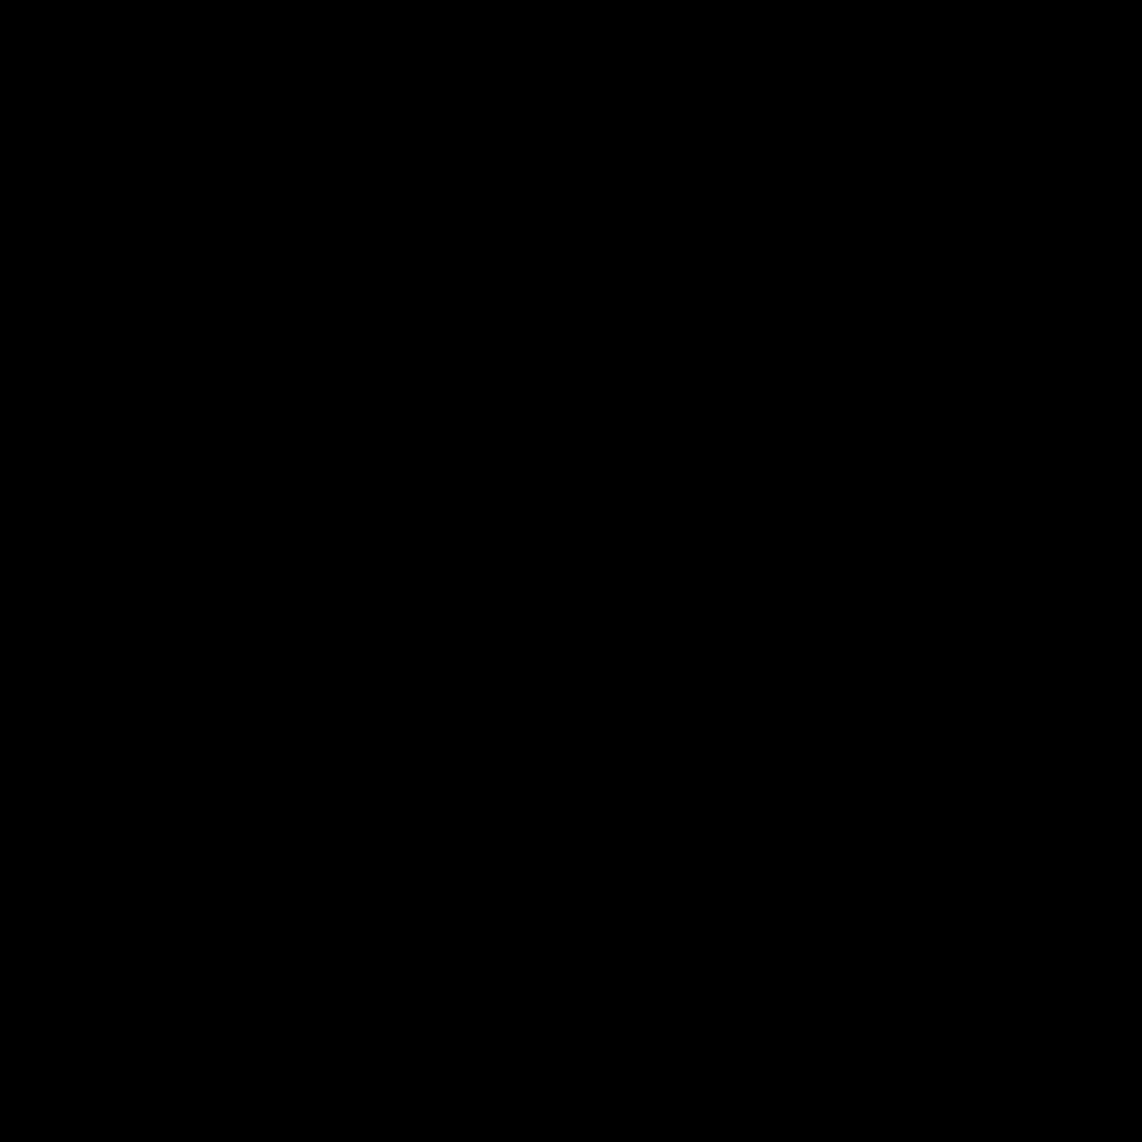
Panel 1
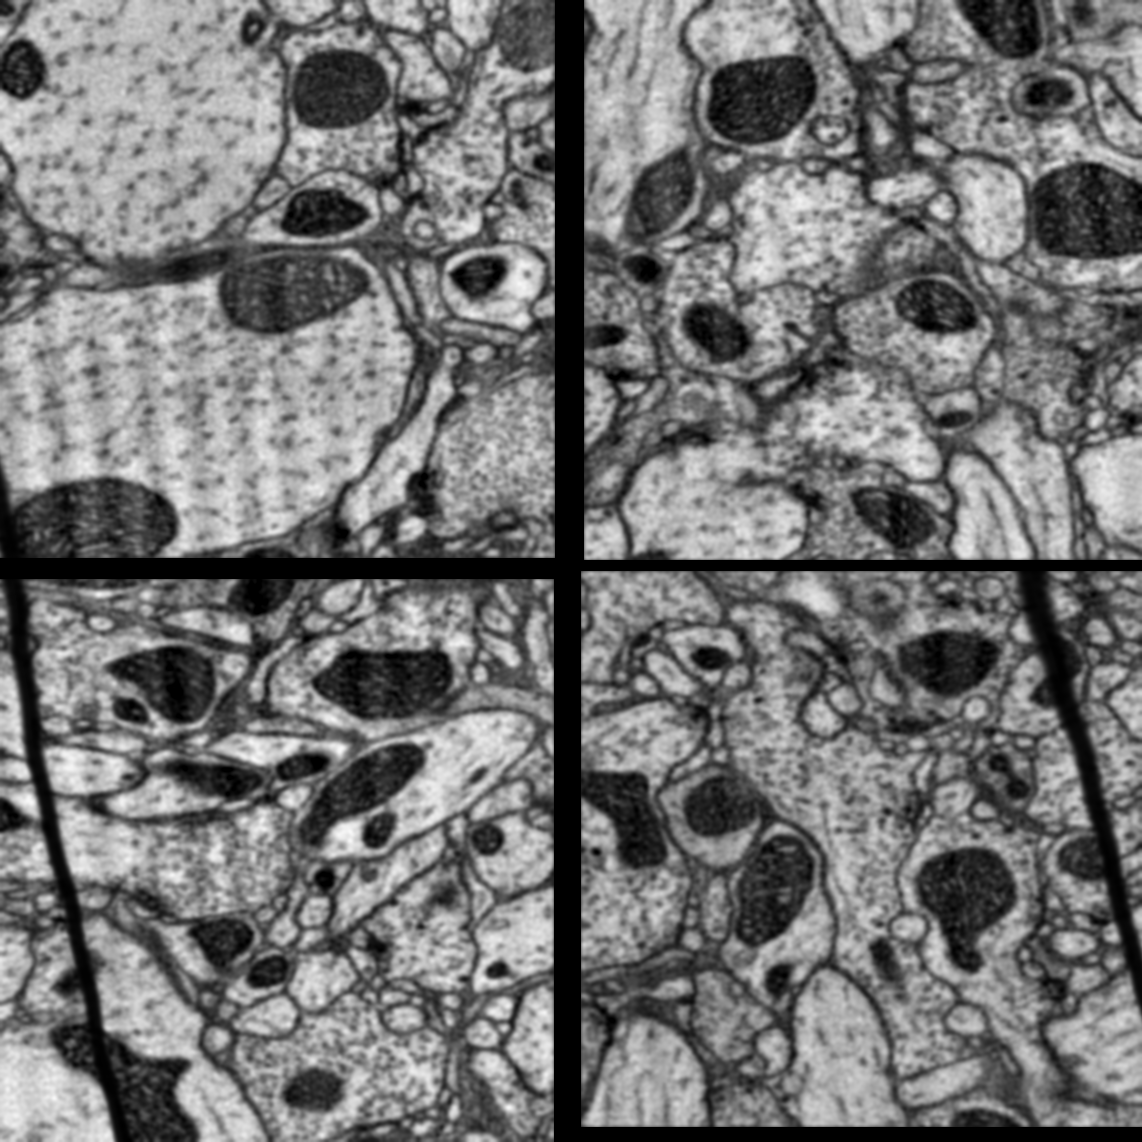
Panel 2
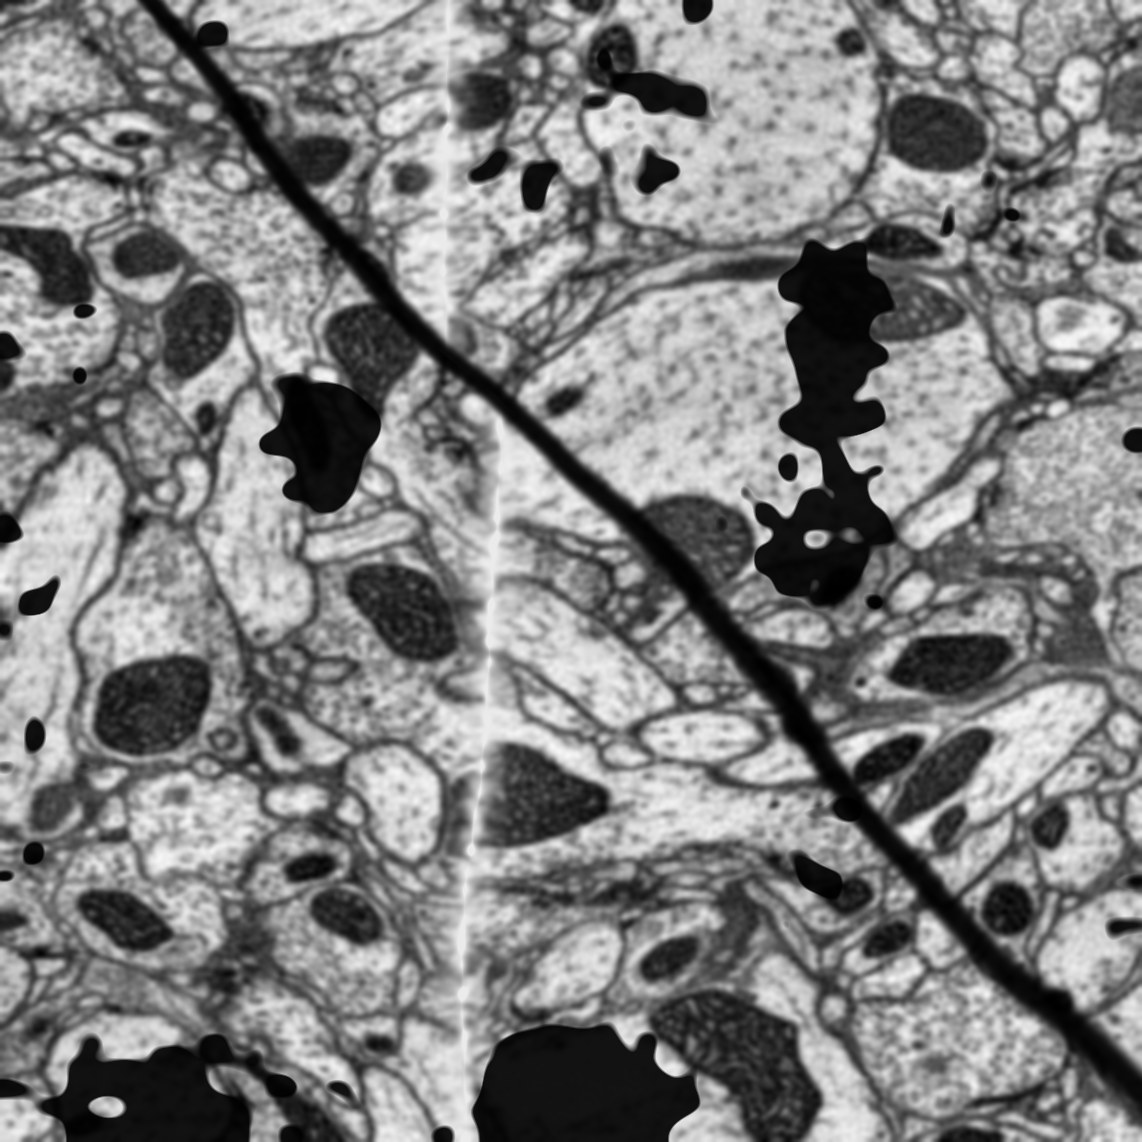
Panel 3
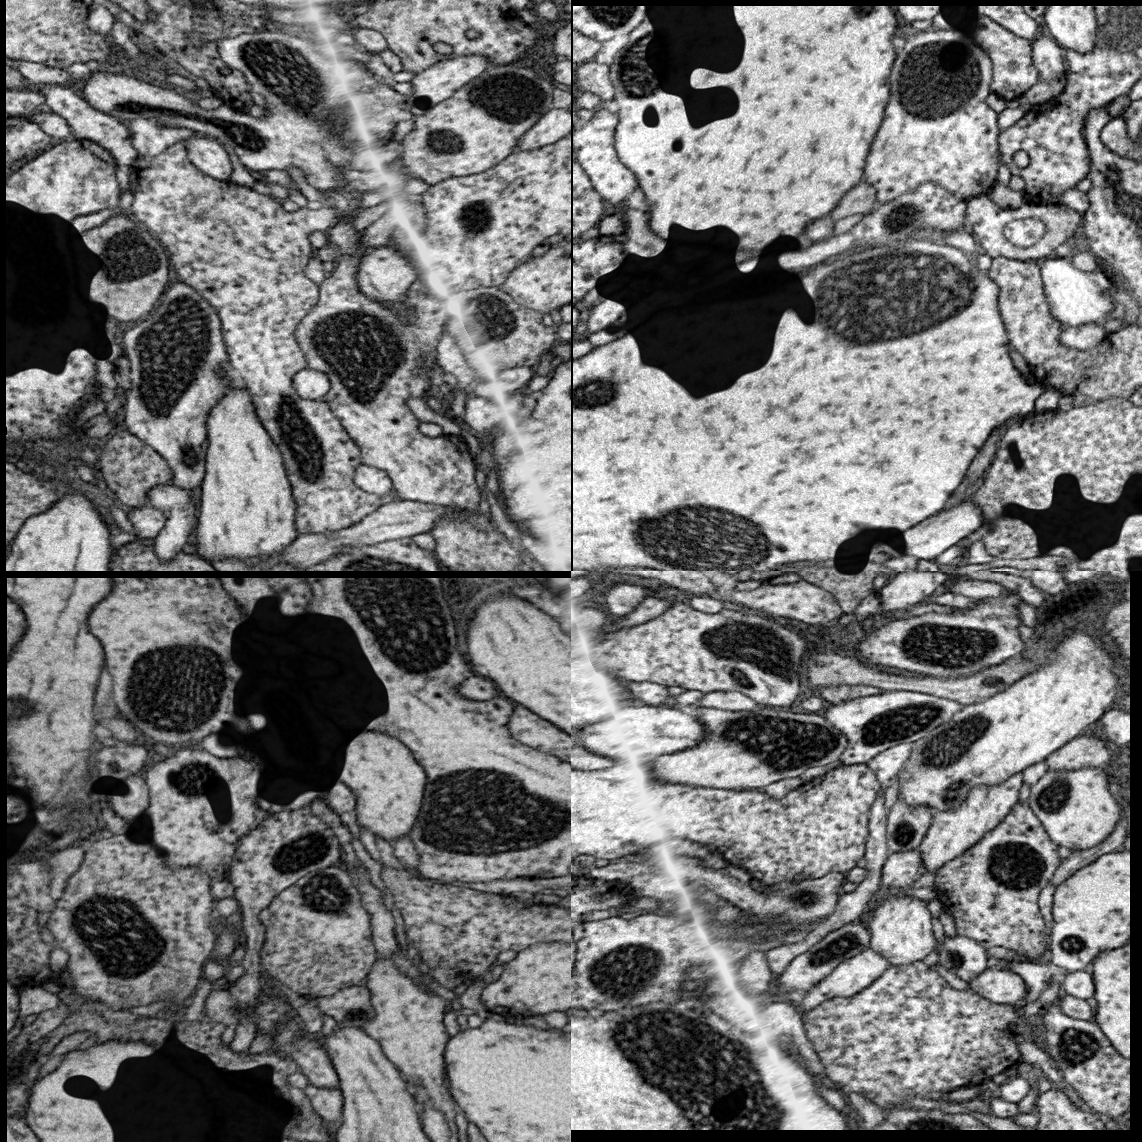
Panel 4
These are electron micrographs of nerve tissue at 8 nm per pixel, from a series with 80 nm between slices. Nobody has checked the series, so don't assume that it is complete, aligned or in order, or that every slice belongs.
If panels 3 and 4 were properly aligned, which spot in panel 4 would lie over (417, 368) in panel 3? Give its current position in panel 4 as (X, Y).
(415, 368)

